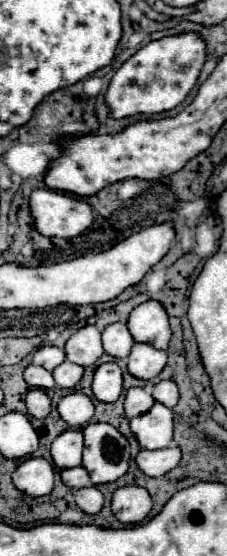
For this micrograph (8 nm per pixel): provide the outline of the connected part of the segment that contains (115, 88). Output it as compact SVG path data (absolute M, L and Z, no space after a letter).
M183 33L179 37L163 37L159 41L151 41L145 47L141 47L131 59L127 59L111 77L107 93L105 93L105 105L109 107L111 119L125 119L135 115L155 115L169 109L175 109L195 87L199 71L205 63L205 41L197 33Z

